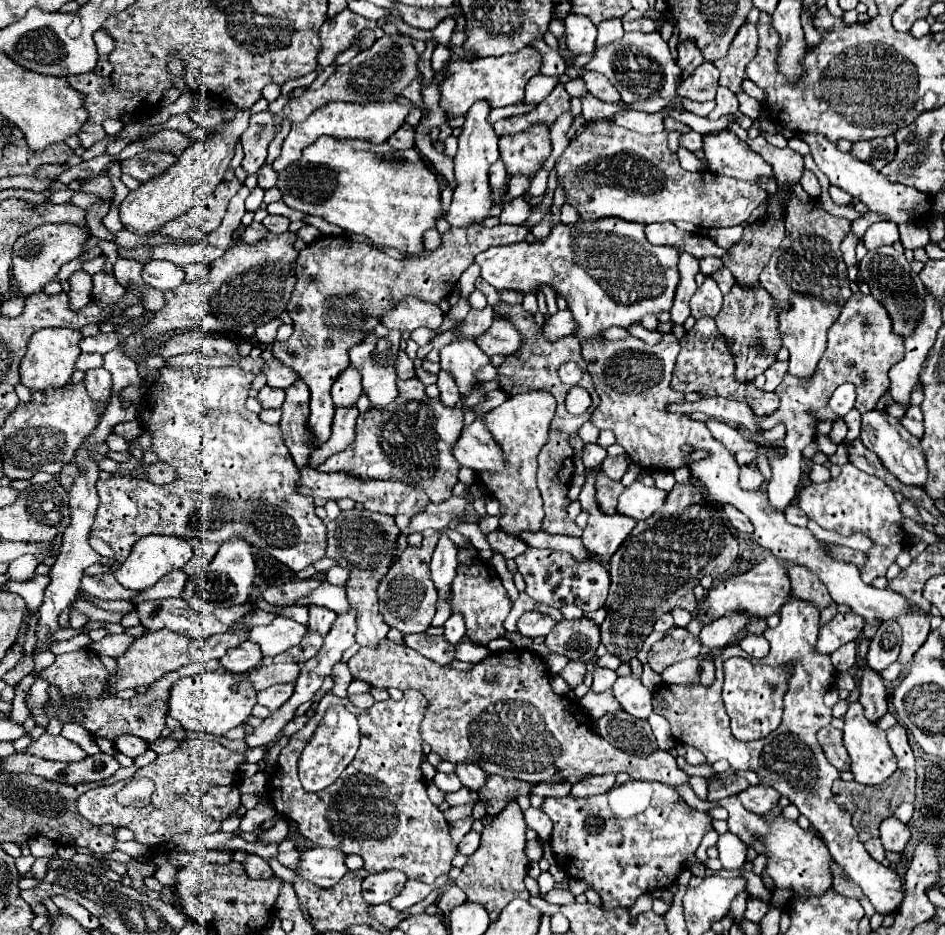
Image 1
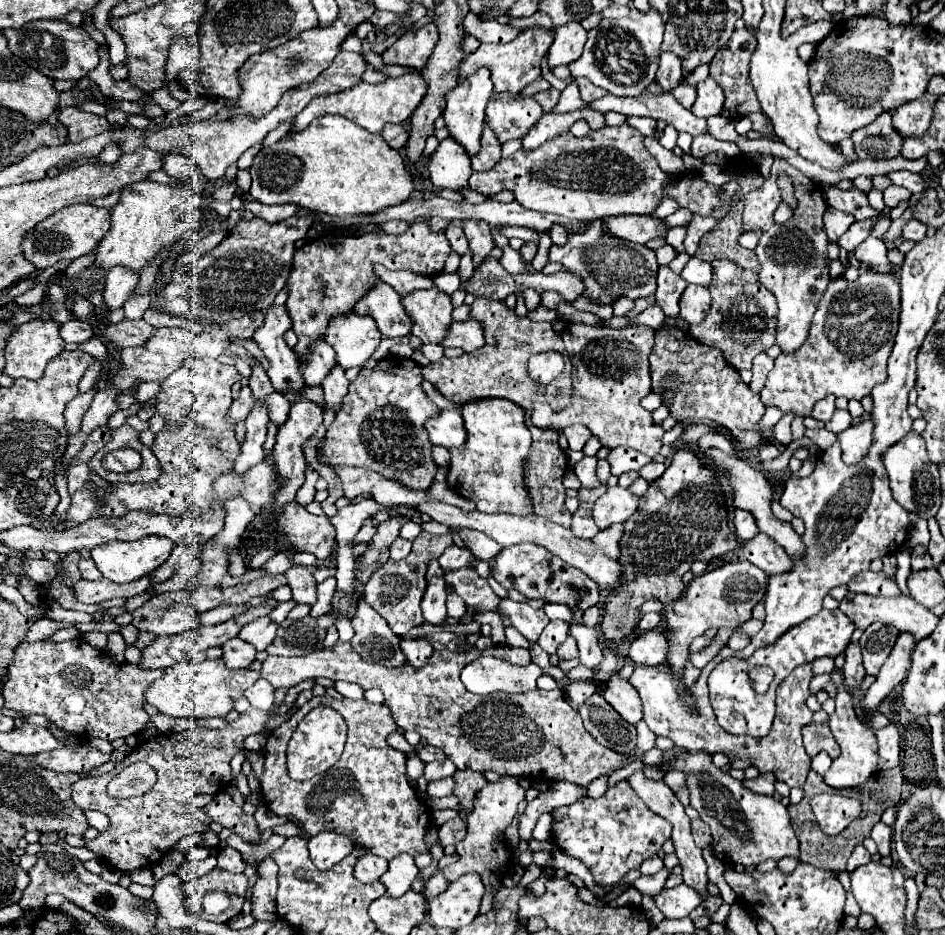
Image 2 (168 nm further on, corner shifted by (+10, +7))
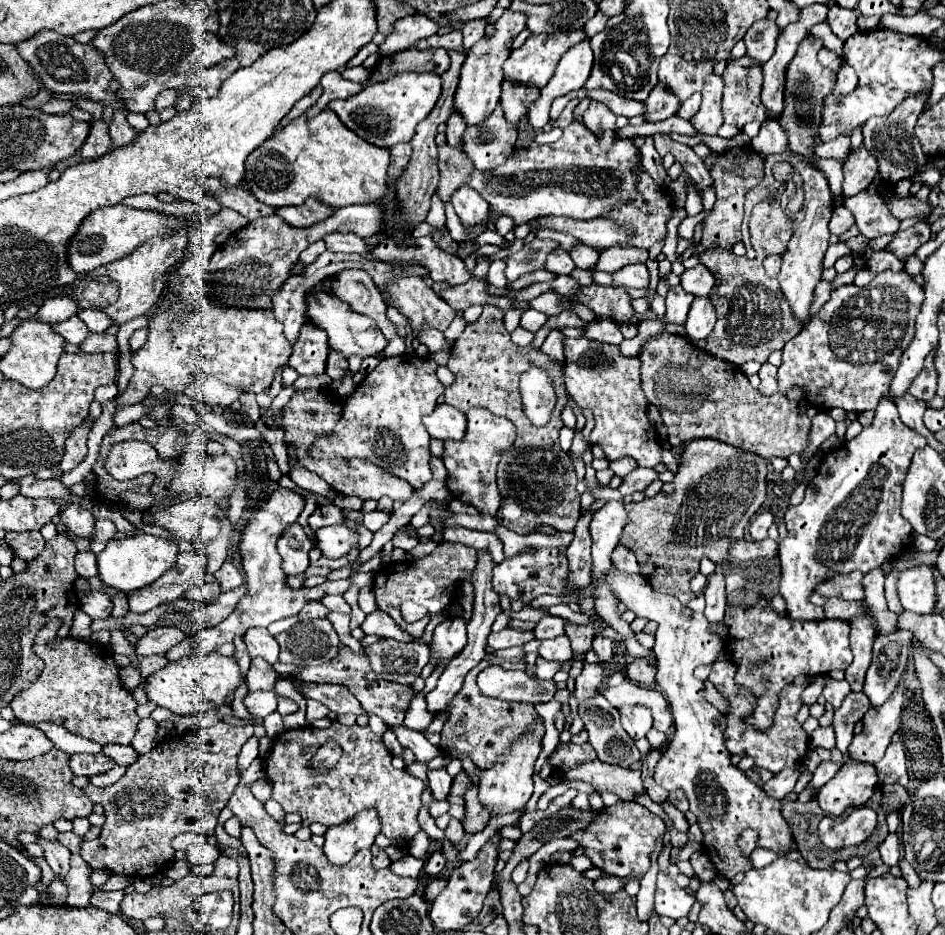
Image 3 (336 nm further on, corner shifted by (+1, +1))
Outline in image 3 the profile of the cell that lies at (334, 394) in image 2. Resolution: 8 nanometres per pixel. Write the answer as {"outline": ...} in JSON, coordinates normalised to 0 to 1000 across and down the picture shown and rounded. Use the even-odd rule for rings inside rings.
{"outline":[[[348,374],[346,381],[346,389],[344,389],[344,400],[348,400],[352,406],[363,404],[367,398],[367,385],[365,381],[361,381],[361,376],[357,374]]]}

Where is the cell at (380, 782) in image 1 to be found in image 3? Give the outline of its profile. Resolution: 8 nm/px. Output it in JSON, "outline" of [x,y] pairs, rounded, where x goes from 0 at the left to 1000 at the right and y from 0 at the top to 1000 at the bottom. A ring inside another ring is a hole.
{"outline":[[[350,772],[348,779],[316,779],[302,781],[289,791],[289,800],[280,813],[280,826],[287,836],[287,853],[297,860],[302,868],[314,868],[325,879],[340,879],[344,883],[361,881],[386,864],[397,864],[403,873],[403,892],[418,905],[431,903],[446,886],[441,868],[446,864],[446,847],[450,839],[431,824],[420,824],[414,817],[414,804],[407,800],[403,787],[395,785],[390,776],[363,776]],[[354,791],[361,800],[359,815],[348,824],[329,821],[329,811],[338,798]]]}

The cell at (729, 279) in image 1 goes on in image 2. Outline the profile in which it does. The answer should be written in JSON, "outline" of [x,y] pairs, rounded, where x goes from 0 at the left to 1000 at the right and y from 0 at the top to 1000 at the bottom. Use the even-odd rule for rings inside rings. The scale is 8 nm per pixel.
{"outline":[[[737,274],[730,276],[730,280],[724,284],[722,293],[726,302],[730,304],[741,304],[741,306],[749,306],[751,299],[753,299],[753,282],[751,280],[745,280]]]}

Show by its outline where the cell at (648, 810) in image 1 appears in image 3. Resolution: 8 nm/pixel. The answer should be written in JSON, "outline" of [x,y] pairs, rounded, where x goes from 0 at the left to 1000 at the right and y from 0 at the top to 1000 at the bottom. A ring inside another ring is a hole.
{"outline":[[[655,856],[651,862],[640,866],[640,873],[630,877],[621,888],[608,890],[604,896],[619,907],[619,913],[628,920],[628,924],[647,937],[668,937],[668,935],[683,935],[687,930],[687,913],[693,907],[697,894],[704,894],[706,886],[702,877],[689,871],[683,862],[674,858],[659,858]]]}

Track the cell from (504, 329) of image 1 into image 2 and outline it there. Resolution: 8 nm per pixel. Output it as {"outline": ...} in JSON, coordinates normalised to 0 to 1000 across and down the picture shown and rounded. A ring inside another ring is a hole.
{"outline":[[[495,340],[493,344],[480,344],[478,357],[474,357],[474,366],[470,366],[470,370],[485,370],[491,376],[502,376],[512,368],[514,368],[512,351],[502,340]]]}

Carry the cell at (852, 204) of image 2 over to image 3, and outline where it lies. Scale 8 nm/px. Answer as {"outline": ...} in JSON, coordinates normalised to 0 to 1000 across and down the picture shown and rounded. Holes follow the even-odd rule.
{"outline":[[[924,201],[894,212],[892,220],[901,225],[909,248],[917,257],[930,255],[934,250],[947,250],[951,246],[953,237],[941,225],[937,225],[937,216],[932,214],[932,210],[928,210],[928,203]]]}

